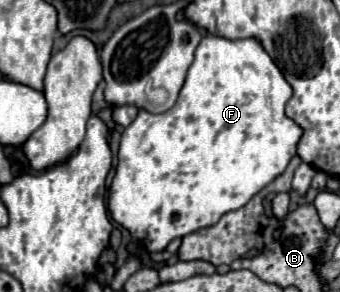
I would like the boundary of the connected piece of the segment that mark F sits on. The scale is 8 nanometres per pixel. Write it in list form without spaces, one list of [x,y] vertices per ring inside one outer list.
[[[207,34],[195,50],[195,60],[187,72],[185,84],[179,92],[175,106],[163,114],[149,114],[145,110],[139,110],[137,118],[123,130],[121,146],[119,146],[119,154],[117,154],[117,158],[119,158],[117,172],[115,172],[111,190],[109,190],[109,210],[111,210],[113,220],[117,224],[121,224],[131,234],[133,240],[143,244],[147,252],[163,252],[175,238],[183,238],[195,230],[209,228],[209,226],[217,224],[223,214],[243,208],[259,190],[263,190],[271,180],[275,180],[287,168],[289,160],[295,156],[295,146],[297,146],[303,130],[291,118],[285,116],[285,104],[289,98],[291,98],[291,86],[285,82],[283,74],[279,72],[275,62],[267,56],[267,52],[263,50],[263,46],[257,40],[253,40],[253,38],[227,40],[221,36]]]

